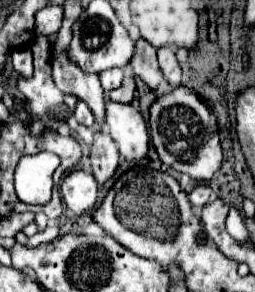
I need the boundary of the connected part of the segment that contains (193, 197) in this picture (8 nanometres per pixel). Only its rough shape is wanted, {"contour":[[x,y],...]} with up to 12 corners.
{"contour":[[199,183],[189,193],[195,207],[211,201],[211,187]]}

